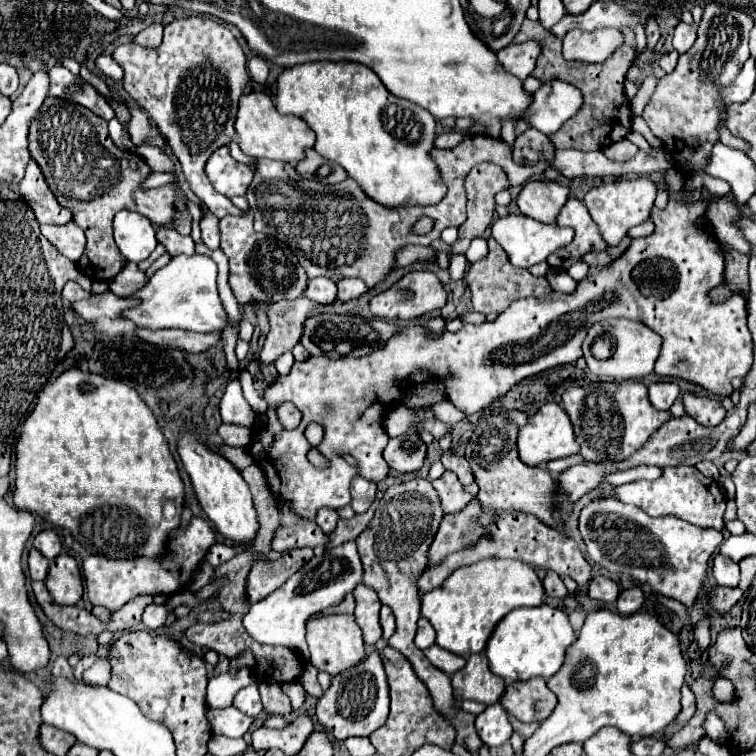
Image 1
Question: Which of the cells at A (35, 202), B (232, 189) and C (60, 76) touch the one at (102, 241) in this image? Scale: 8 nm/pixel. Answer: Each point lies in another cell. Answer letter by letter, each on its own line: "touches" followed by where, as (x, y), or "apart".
A: touches (51, 190)
B: apart
C: touches (79, 104)

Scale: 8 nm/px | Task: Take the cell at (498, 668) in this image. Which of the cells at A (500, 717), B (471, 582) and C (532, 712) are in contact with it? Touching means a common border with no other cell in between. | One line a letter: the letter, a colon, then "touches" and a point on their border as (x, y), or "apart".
A: apart
B: touches (504, 616)
C: touches (527, 680)

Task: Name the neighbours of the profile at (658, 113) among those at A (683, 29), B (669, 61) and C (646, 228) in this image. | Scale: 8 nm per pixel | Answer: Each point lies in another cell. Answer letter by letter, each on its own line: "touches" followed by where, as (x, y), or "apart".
A: touches (694, 42)
B: touches (675, 66)
C: apart

